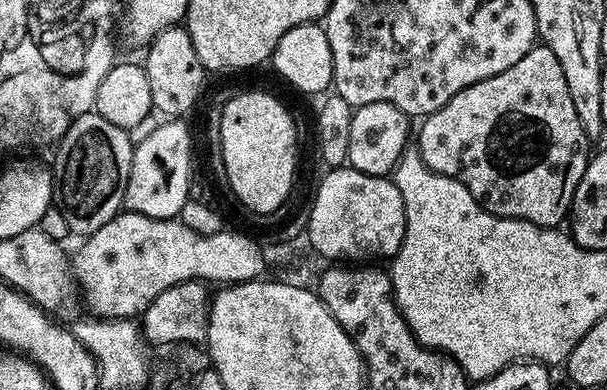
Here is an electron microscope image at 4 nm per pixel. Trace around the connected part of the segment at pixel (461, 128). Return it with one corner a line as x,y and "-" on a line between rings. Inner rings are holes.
536,46
532,50
528,50
528,54
524,54
524,58
520,58
520,62
516,62
516,66
508,66
508,70
504,70
492,78
488,78
484,82
476,82
476,86
468,86
468,90
460,90
460,94
456,94
456,98
452,98
452,102
448,102
431,116
425,117
421,124
422,129
419,132
417,129
416,132
416,148
422,153
424,162
432,171
456,178
472,194
472,198
476,198
478,203
487,208
494,216
527,220
533,224
539,224
542,228
561,225
561,220
563,223
567,219
574,191
586,169
588,139
582,129
580,119
577,118
576,109
572,106
572,96
568,92
568,85
560,62
557,61
556,54
552,50
545,46

